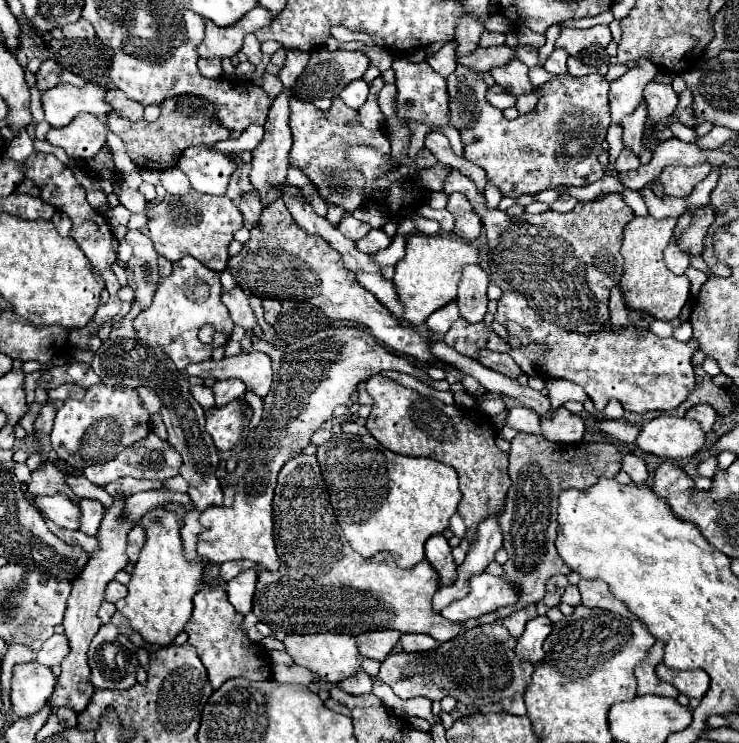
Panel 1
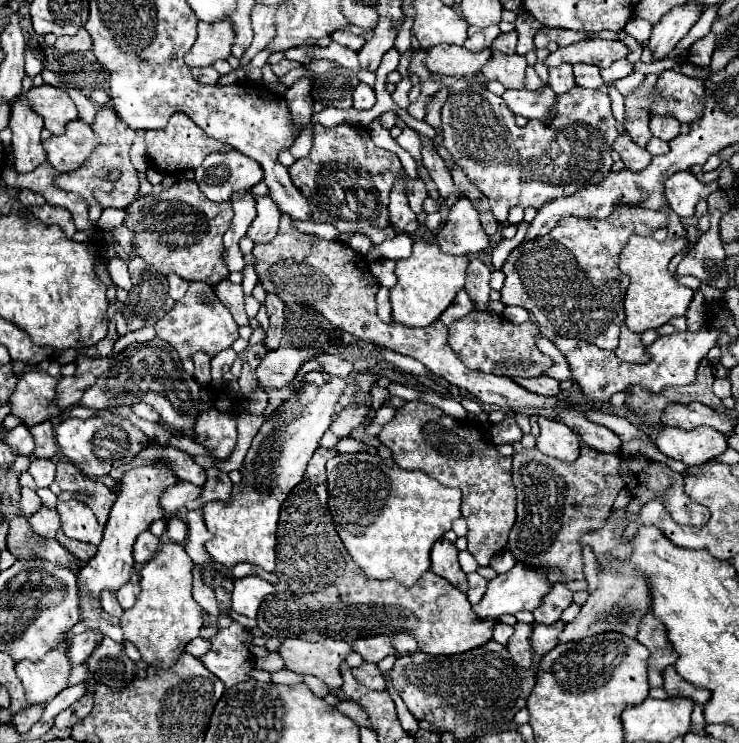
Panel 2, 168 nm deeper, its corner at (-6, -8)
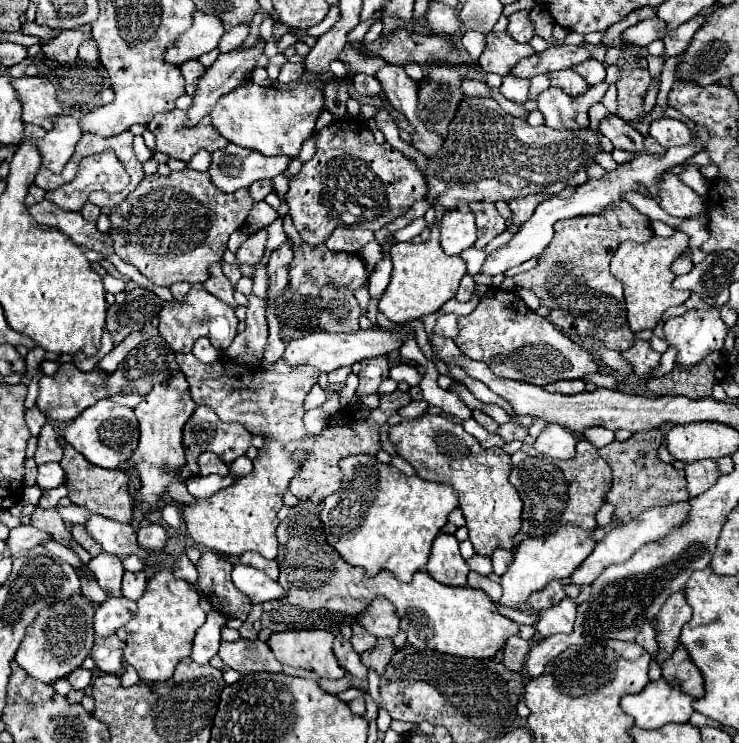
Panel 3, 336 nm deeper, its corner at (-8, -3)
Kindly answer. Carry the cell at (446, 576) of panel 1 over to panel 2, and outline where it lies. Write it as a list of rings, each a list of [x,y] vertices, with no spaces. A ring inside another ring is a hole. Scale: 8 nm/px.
[[[440,537],[434,547],[432,547],[432,571],[436,575],[440,575],[442,579],[448,579],[450,585],[454,585],[456,589],[460,591],[466,591],[468,589],[468,581],[466,581],[466,575],[464,571],[460,569],[460,563],[458,563],[458,549],[454,543],[450,543],[448,539]]]

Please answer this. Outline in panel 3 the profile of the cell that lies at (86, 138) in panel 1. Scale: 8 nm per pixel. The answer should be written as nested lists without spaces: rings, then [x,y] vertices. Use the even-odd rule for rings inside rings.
[[[62,114],[60,118],[52,118],[52,122],[54,128],[38,140],[38,146],[42,152],[42,164],[54,174],[60,174],[76,150],[82,136],[82,126],[72,114]]]

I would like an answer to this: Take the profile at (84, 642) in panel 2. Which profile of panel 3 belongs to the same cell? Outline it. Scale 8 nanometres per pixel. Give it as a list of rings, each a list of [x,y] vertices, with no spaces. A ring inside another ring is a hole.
[[[110,598],[102,602],[94,616],[94,634],[98,638],[108,638],[116,634],[132,616],[136,614],[136,602],[128,598]]]

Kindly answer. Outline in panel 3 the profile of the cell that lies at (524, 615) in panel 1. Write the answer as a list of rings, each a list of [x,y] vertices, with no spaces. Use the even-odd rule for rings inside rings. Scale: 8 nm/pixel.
[[[510,636],[504,648],[504,666],[514,672],[522,672],[526,664],[526,656],[530,652],[530,642],[520,636]]]

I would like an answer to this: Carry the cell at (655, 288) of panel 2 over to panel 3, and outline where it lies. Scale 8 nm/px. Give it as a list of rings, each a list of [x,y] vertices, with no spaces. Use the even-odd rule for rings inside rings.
[[[676,230],[670,238],[658,238],[652,236],[644,244],[636,244],[632,240],[626,240],[618,246],[612,258],[612,274],[622,280],[624,284],[624,298],[626,298],[626,310],[628,310],[628,324],[632,332],[654,328],[662,314],[670,306],[680,306],[690,296],[688,290],[674,290],[672,280],[676,274],[670,270],[672,262],[688,248],[688,236],[680,230]]]

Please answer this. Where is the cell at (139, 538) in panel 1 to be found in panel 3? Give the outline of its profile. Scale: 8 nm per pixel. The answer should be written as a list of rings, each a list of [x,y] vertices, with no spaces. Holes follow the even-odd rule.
[[[148,524],[148,526],[142,526],[138,532],[138,546],[144,548],[144,550],[152,550],[152,552],[158,552],[164,548],[168,536],[166,536],[166,530],[158,524]]]

